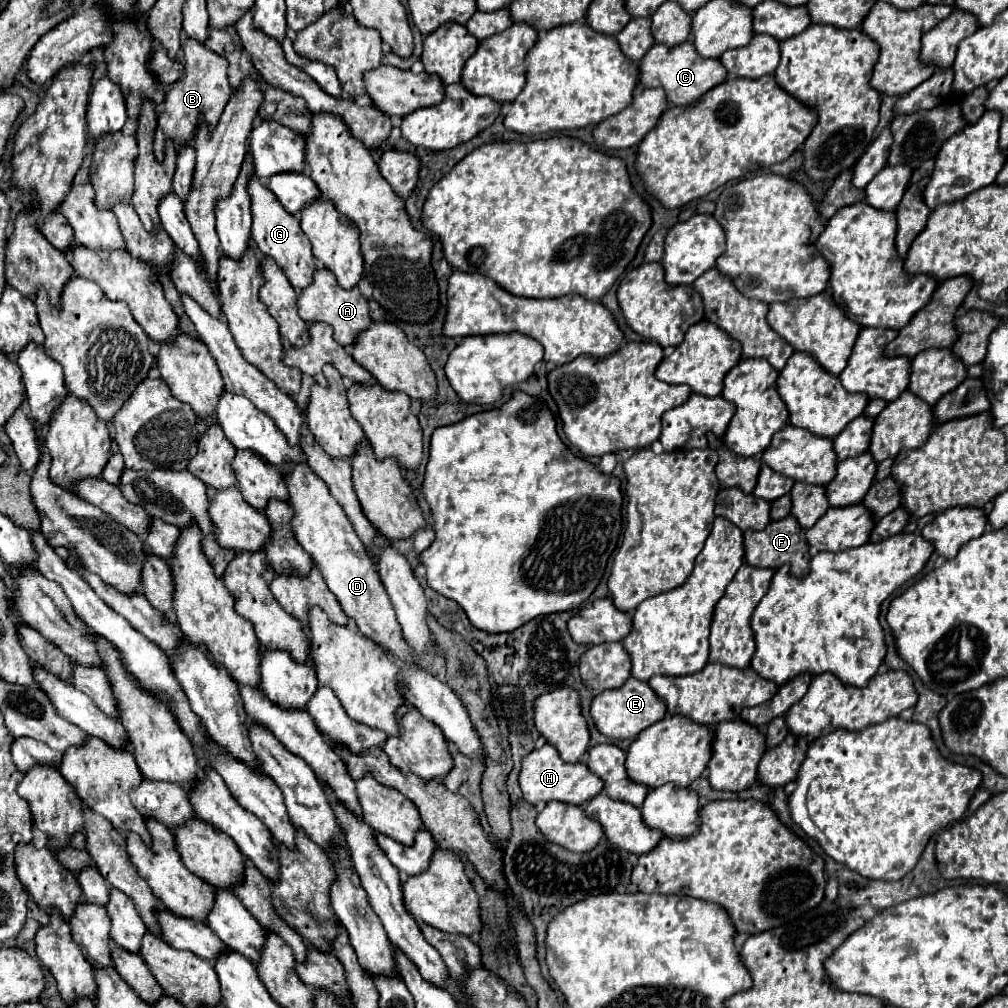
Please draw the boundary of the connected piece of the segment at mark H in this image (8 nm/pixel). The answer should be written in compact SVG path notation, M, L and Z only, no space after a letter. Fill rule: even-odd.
M544 744L540 750L530 752L522 760L520 788L524 792L526 802L530 804L540 804L540 802L550 802L550 800L558 800L566 804L586 804L602 792L604 784L596 774L588 772L586 764L582 762L568 764L560 758L560 754L556 754L556 748L552 744Z

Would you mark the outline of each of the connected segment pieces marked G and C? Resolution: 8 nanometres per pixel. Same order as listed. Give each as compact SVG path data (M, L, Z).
M256 176L248 184L248 192L252 196L252 242L258 246L258 250L264 256L270 256L284 270L288 282L294 288L298 288L298 292L304 290L304 286L312 284L312 274L316 272L316 264L314 264L312 246L300 228L300 216L296 218L288 214L276 200L276 196L266 186L262 186Z
M686 40L680 46L660 46L654 44L648 54L642 58L640 62L640 84L644 88L658 88L662 86L666 90L668 102L674 106L686 106L692 104L694 100L702 98L708 90L712 90L714 86L722 84L726 80L728 72L724 70L720 60L712 60L712 58L700 58L696 54L696 50L692 50L692 42Z

